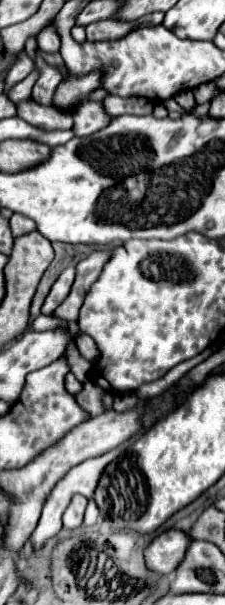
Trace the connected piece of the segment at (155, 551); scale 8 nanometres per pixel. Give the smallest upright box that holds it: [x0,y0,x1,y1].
[144,531,190,575]

